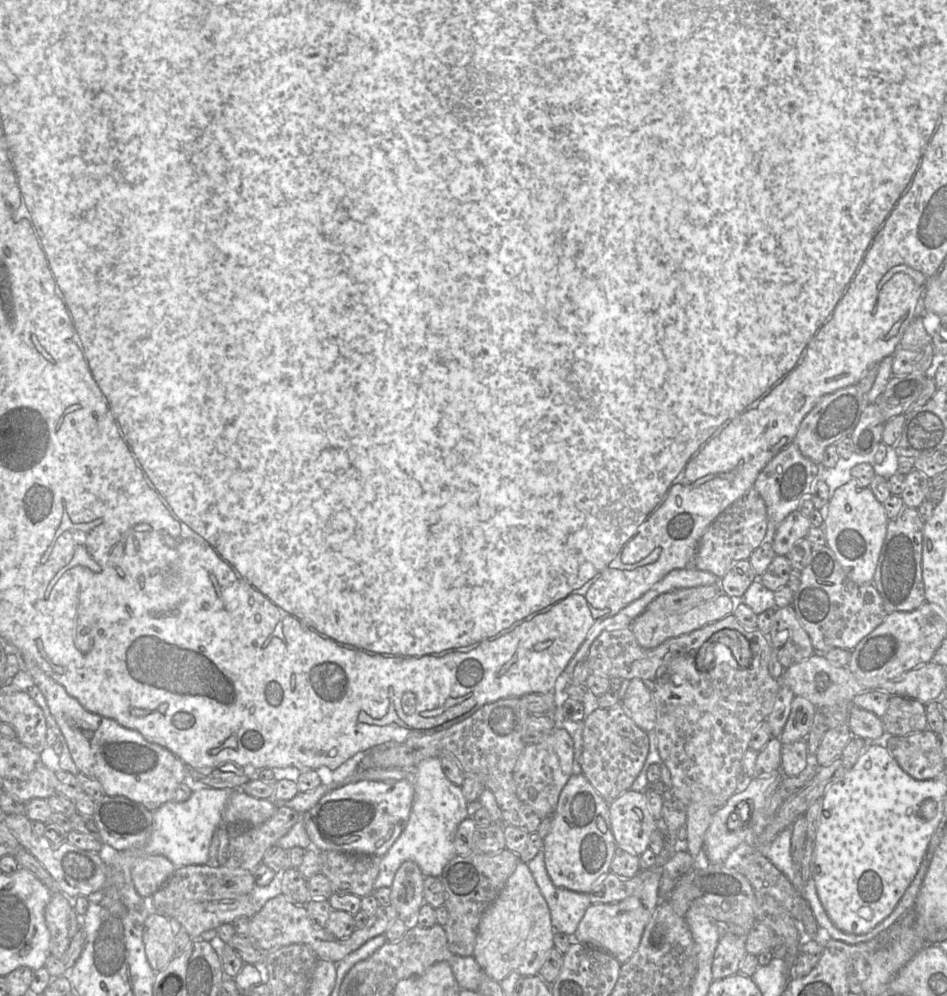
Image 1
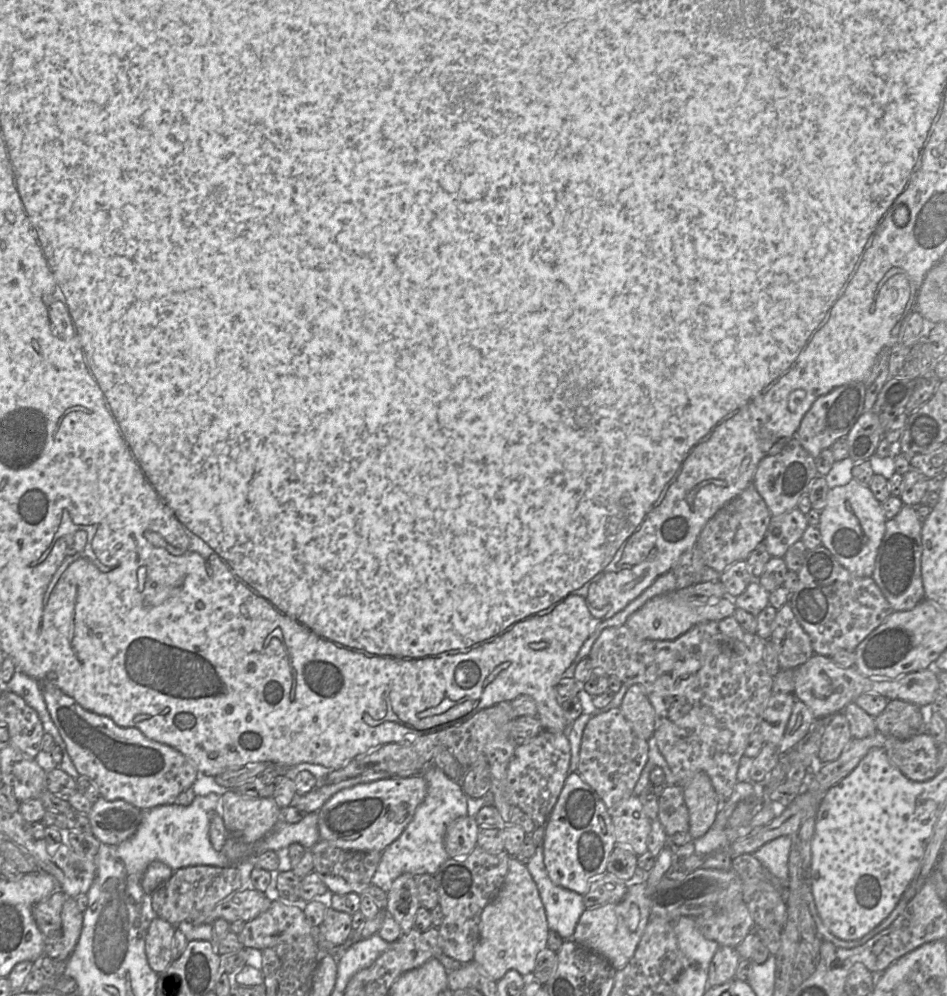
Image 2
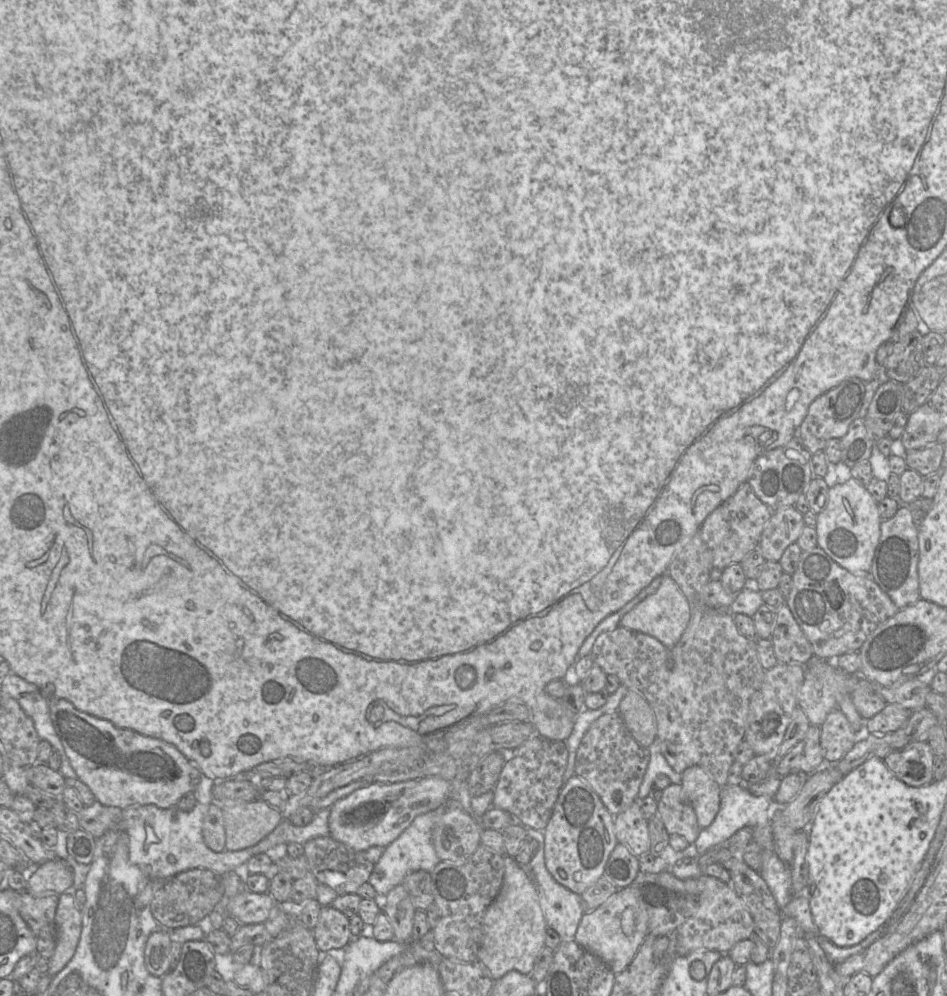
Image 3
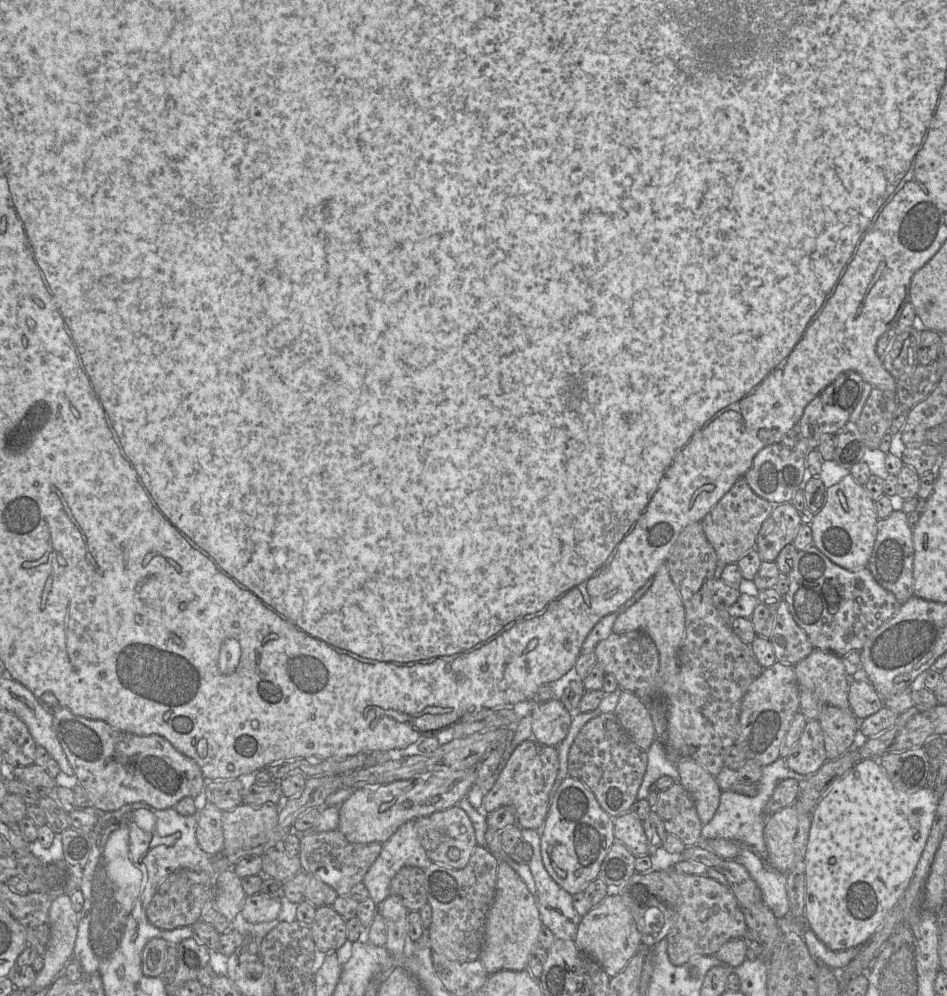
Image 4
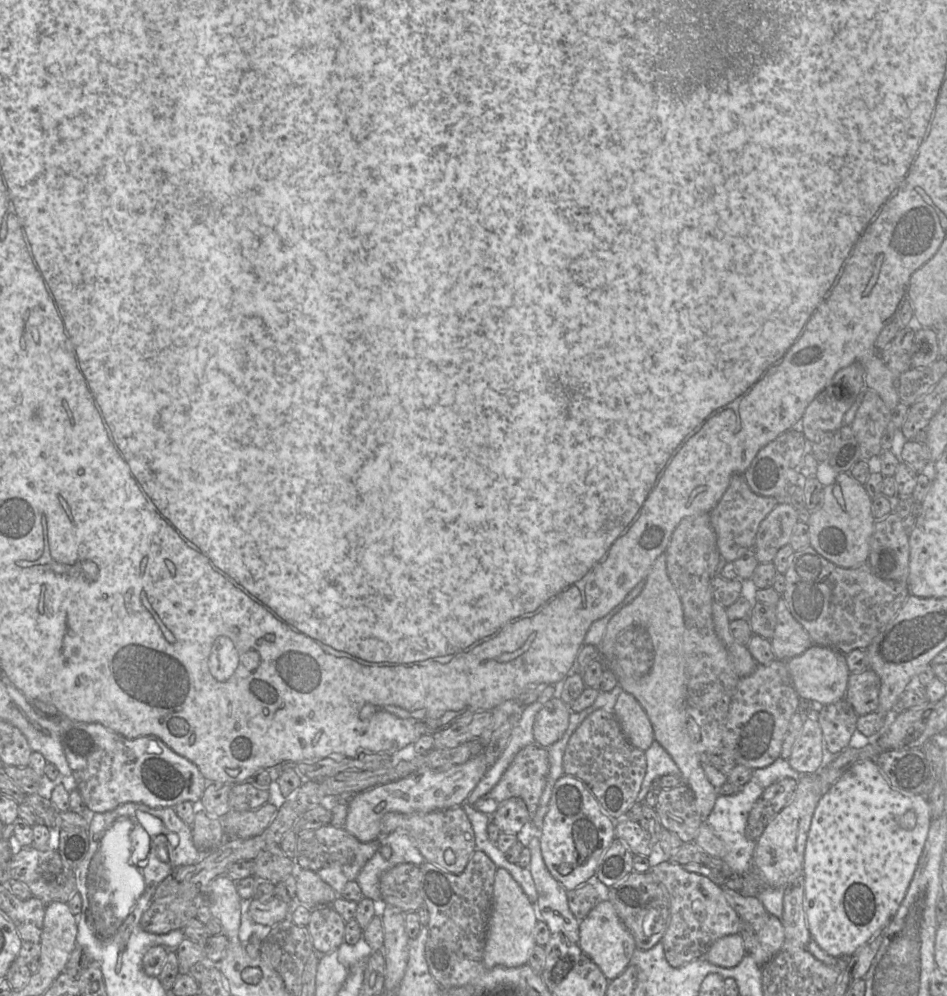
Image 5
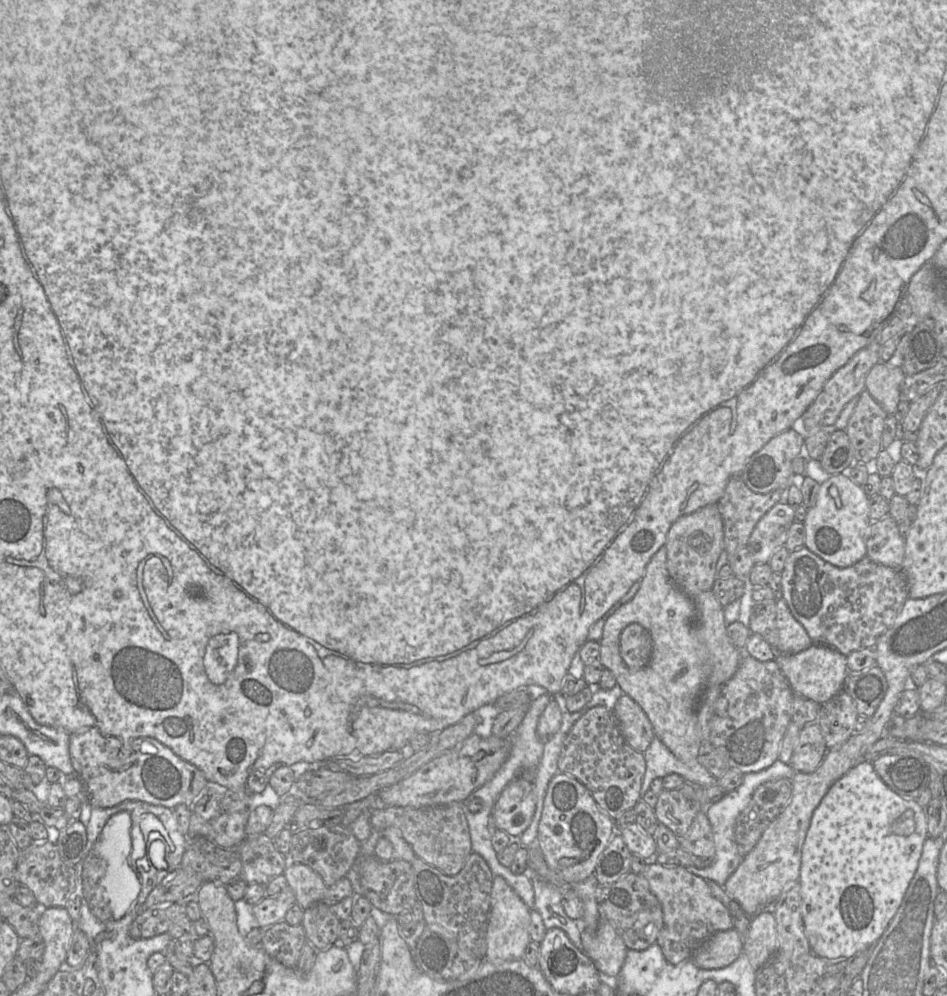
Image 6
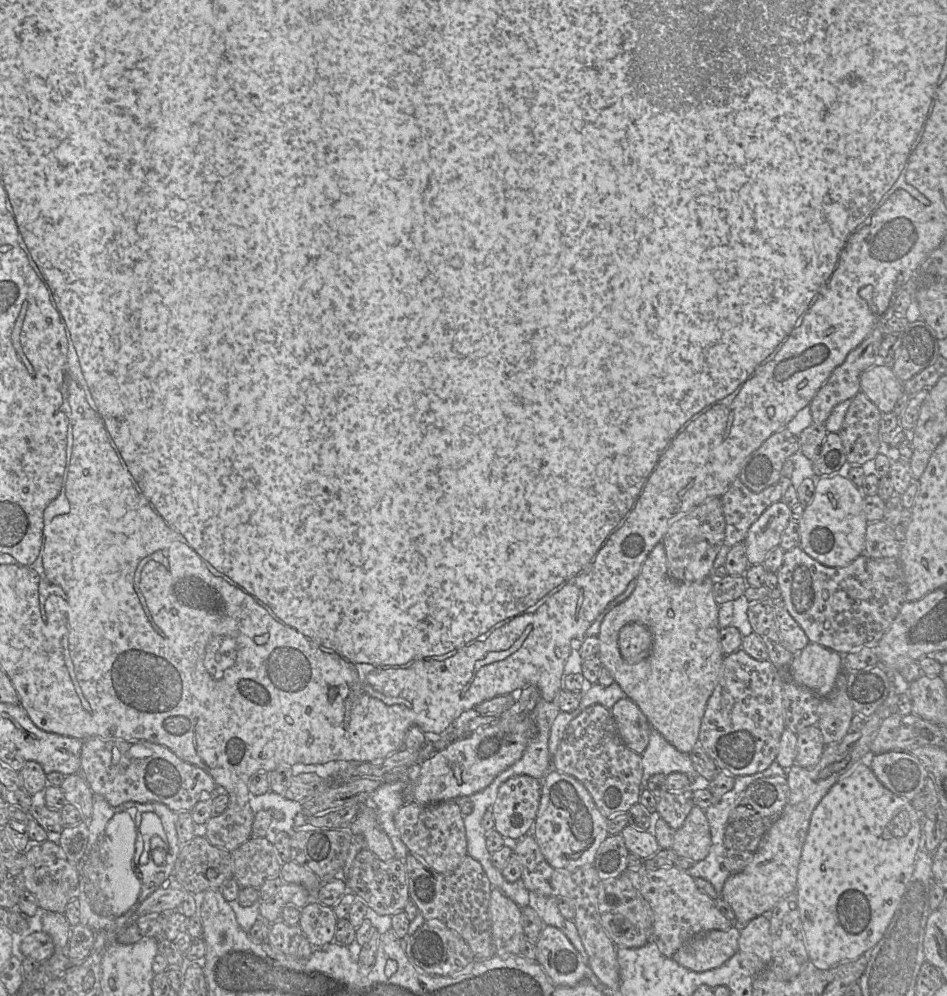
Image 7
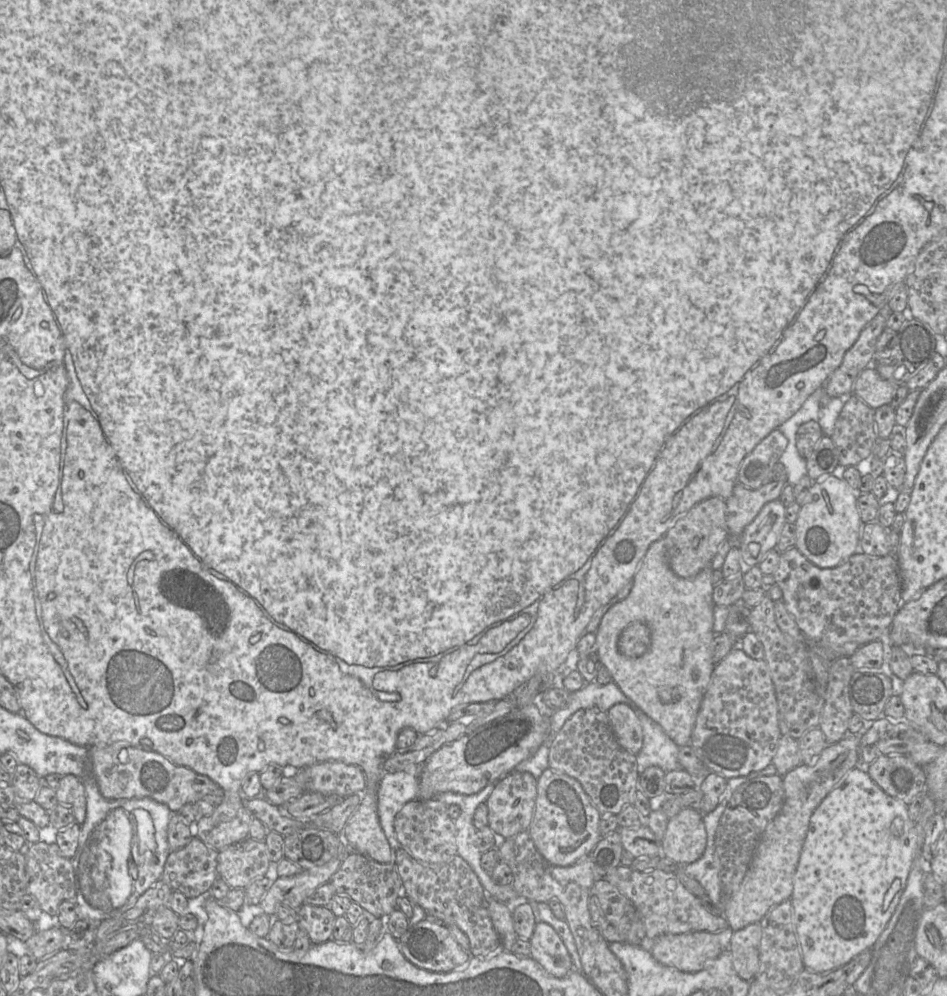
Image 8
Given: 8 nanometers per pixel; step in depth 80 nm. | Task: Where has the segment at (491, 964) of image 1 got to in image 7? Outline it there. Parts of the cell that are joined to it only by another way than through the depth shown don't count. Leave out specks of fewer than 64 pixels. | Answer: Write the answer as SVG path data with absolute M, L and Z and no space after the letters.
M498 888L491 890L489 908L495 954L520 955L521 943L527 939L521 924L521 908Z

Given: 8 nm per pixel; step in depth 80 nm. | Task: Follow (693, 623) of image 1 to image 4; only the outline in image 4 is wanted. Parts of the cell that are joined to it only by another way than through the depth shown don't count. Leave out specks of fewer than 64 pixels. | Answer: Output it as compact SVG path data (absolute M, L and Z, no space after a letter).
M666 563L660 565L648 591L632 606L624 610L613 624L613 633L644 631L654 641L659 653L659 671L663 678L678 672L678 658L685 632L685 609L671 579Z

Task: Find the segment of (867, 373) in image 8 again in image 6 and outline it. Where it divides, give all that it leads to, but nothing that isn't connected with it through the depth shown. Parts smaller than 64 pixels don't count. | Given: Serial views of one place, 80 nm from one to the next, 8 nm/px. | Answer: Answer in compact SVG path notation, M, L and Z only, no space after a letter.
M884 362L876 363L866 376L865 389L888 415L893 415L897 410L905 376L901 367Z

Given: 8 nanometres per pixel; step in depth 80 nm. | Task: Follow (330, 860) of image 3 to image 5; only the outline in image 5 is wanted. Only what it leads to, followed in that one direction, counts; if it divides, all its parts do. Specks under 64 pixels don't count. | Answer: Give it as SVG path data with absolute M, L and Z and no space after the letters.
M326 825L313 831L297 835L297 852L294 858L296 867L311 870L329 884L340 895L349 881L355 881L365 864L379 850L378 840L361 842L345 828Z

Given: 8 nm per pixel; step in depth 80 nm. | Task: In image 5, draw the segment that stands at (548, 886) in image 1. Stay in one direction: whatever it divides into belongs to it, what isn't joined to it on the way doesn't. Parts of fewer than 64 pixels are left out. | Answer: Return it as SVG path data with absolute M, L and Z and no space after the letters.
M526 832L525 838L531 852L529 870L538 894L538 919L547 924L551 934L561 933L578 944L580 920L568 906L567 890L547 869L541 853L539 834Z

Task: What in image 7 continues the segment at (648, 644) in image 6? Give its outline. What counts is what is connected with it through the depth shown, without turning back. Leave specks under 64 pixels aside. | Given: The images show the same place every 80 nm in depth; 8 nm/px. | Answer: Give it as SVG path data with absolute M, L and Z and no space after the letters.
M641 623L626 624L619 633L619 650L628 663L639 663L649 656L652 649L652 634Z

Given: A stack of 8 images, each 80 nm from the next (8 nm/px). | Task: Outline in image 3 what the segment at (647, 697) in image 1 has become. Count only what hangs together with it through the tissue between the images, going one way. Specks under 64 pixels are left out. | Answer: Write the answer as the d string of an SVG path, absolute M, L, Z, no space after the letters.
M628 689L620 701L618 712L634 739L649 748L657 738L657 723L647 700L639 692Z

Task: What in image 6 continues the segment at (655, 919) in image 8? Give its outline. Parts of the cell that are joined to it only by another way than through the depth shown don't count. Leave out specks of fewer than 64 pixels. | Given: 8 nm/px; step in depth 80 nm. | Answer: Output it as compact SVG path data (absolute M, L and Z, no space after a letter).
M647 864L639 874L647 880L651 892L661 904L663 926L656 943L669 963L677 965L691 960L695 951L714 933L734 928L729 910L713 896L708 881L686 867Z

